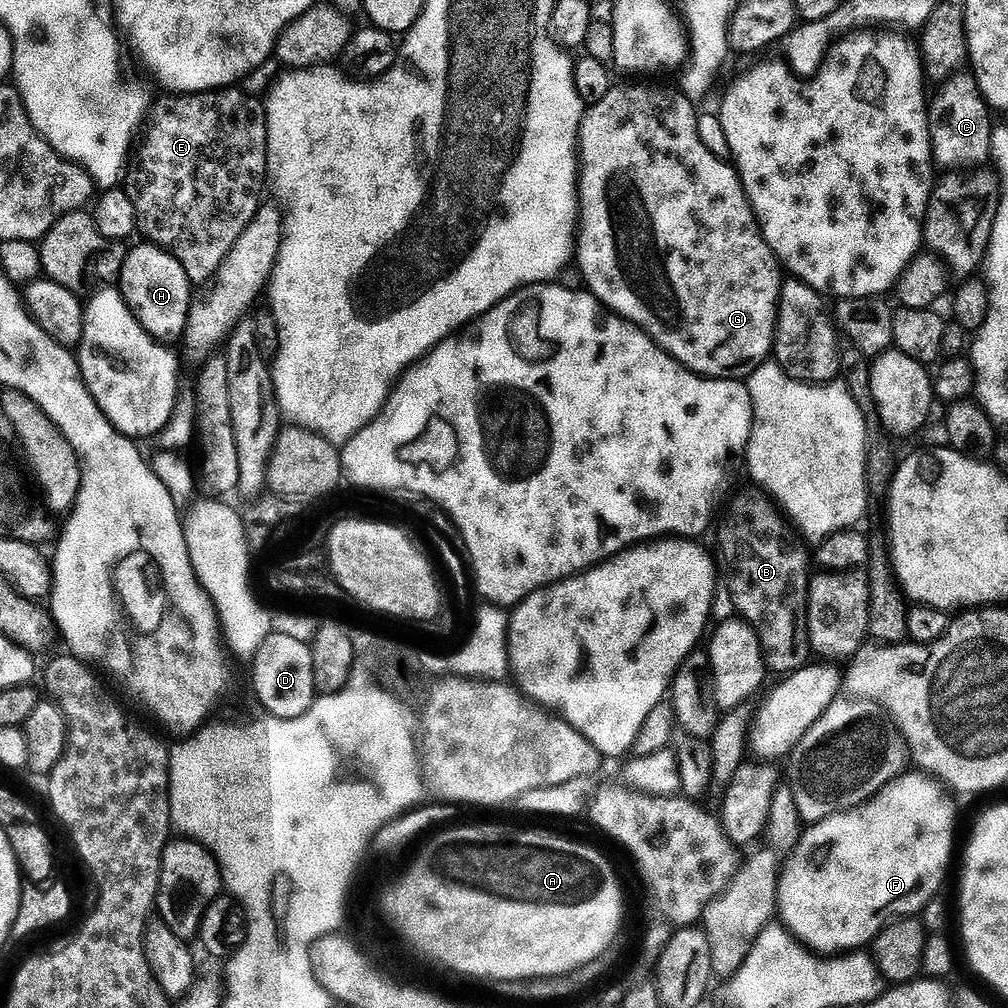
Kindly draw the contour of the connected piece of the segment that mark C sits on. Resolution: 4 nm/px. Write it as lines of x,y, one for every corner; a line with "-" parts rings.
956,74
941,87
936,101
931,101
928,110
928,129
932,139
932,158
937,169
974,168
989,163
992,155
993,109
988,107
975,75

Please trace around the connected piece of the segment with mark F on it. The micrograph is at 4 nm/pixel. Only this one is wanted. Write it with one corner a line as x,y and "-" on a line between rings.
905,774
895,783
884,788
867,804
853,812
844,812
841,816
831,816
821,824
813,824
801,835
800,843
790,852
788,865
783,865
779,873
779,888
776,894
778,916
783,927
791,933
805,948
816,954
844,954
849,950
860,950
871,945
882,929
896,923
897,920
915,917
923,913
924,908
937,895
940,883
944,880
944,871
952,860
952,839
956,836
956,808
952,805
953,797
939,783
924,774

